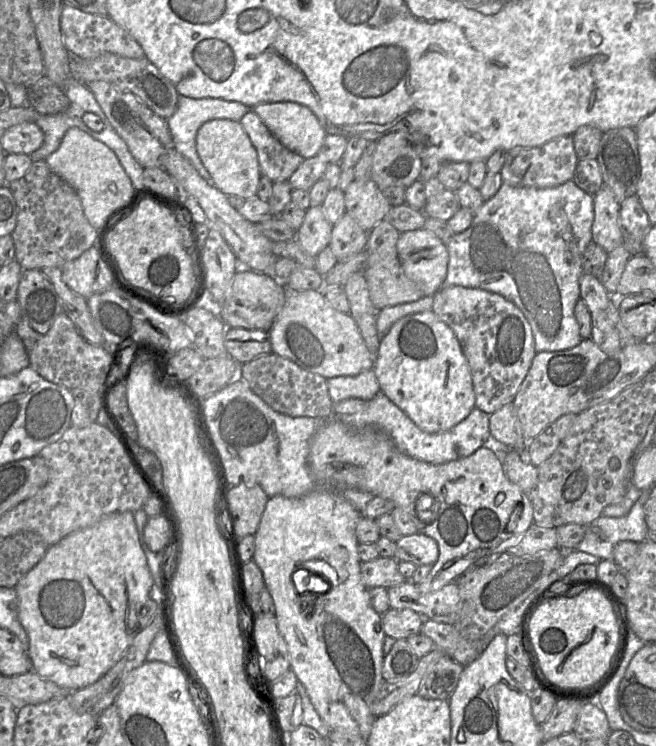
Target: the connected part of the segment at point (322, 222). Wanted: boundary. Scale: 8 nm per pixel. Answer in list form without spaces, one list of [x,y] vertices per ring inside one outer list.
[[[310,206],[297,231],[296,240],[309,255],[316,257],[330,244],[333,224],[325,216],[321,206]]]

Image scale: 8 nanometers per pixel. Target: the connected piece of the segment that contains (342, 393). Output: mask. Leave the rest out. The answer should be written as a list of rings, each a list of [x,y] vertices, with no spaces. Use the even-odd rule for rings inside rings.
[[[374,369],[363,371],[355,376],[329,378],[327,379],[327,385],[333,403],[348,398],[370,401],[381,392]]]

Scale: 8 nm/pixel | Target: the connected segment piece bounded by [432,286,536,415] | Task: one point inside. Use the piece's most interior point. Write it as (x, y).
(496, 338)

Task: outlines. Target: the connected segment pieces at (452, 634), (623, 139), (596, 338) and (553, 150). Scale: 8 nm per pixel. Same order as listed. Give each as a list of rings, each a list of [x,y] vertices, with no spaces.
[[[424,620],[421,632],[434,642],[434,647],[462,666],[472,663],[485,649],[482,640],[469,640],[453,624]]]
[[[620,127],[603,131],[597,161],[604,185],[612,190],[619,204],[627,197],[636,195],[640,177],[640,159],[637,138],[632,127]]]
[[[583,273],[579,280],[580,297],[591,315],[591,340],[605,353],[614,353],[621,348],[618,331],[620,319],[617,303],[604,288],[601,279]]]
[[[565,135],[539,146],[516,146],[508,150],[500,173],[503,183],[509,186],[548,189],[572,181],[578,161],[573,136]]]

